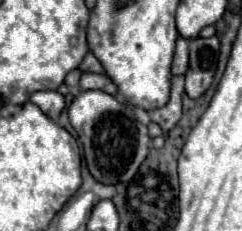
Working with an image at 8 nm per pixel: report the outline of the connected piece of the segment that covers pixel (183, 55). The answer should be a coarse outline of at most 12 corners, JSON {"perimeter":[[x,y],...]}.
{"perimeter":[[179,38],[173,58],[173,74],[189,68],[187,40]]}

